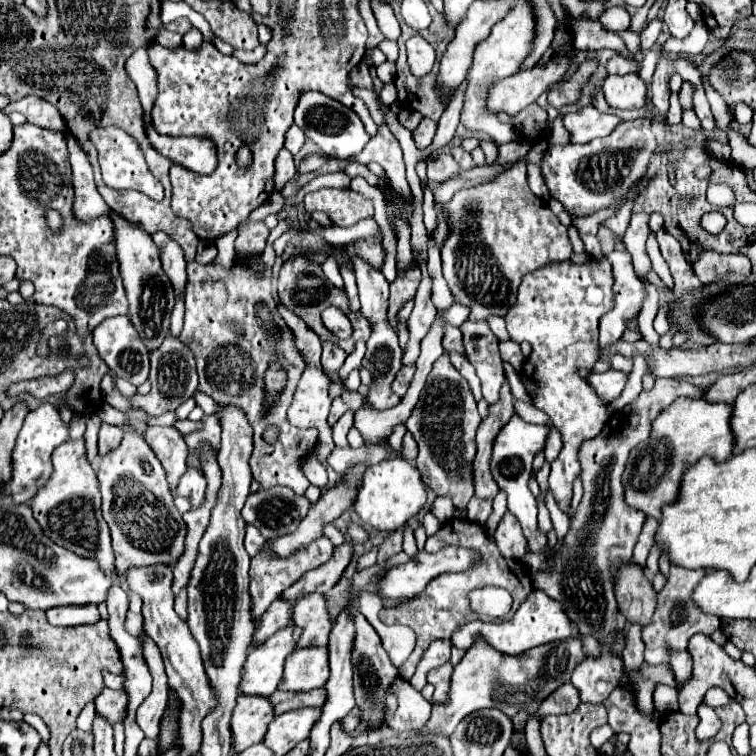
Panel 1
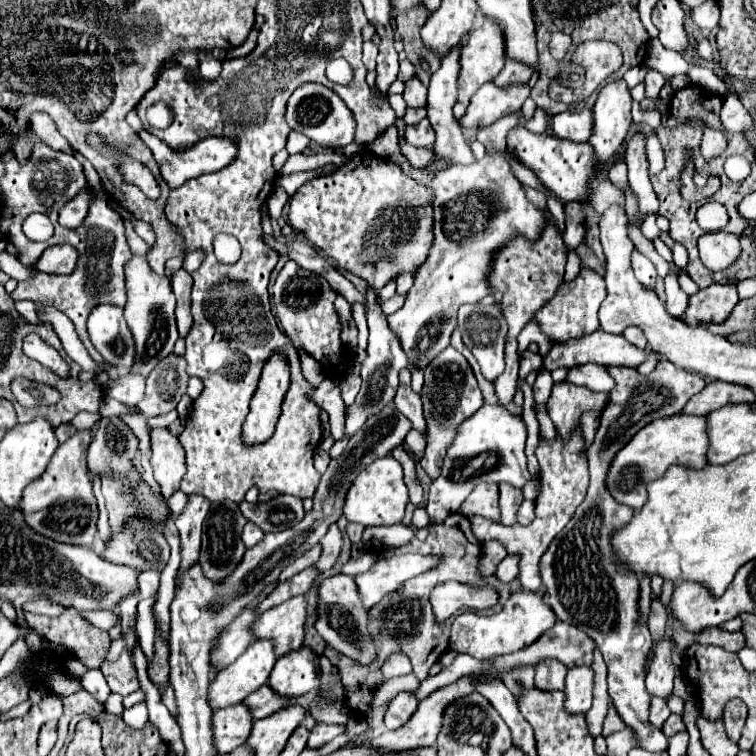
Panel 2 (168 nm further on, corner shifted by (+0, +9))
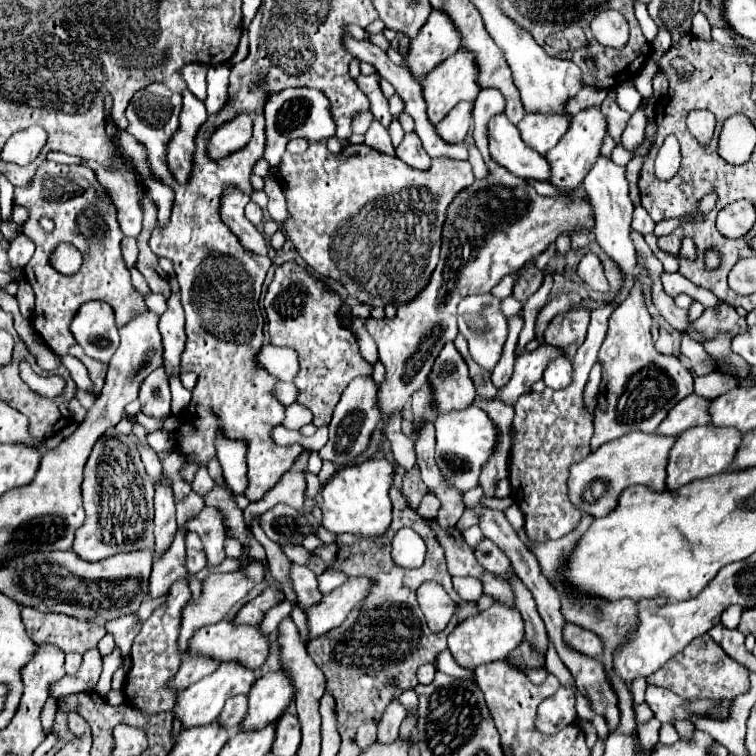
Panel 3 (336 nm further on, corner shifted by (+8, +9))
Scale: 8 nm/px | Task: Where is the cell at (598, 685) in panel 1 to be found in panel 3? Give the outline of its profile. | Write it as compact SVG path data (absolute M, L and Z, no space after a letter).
M559 686L559 690L539 704L537 728L543 734L557 734L561 728L577 718L575 690L571 686Z

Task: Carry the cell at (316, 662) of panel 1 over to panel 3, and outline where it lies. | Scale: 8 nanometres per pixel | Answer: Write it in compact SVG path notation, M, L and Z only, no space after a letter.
M285 670L267 672L261 676L249 692L249 714L243 720L241 728L263 728L271 722L277 722L293 700L293 680Z

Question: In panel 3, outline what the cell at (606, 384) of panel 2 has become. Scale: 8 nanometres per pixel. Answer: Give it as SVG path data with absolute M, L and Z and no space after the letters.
M557 358L557 360L549 362L549 366L543 374L543 382L553 390L567 388L573 382L573 364L571 364L571 360Z

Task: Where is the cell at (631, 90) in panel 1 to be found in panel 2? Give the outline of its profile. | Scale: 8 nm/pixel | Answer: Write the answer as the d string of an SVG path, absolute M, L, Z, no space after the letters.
M625 80L609 82L593 106L593 130L587 144L595 150L597 164L609 162L621 148L631 126L631 94Z

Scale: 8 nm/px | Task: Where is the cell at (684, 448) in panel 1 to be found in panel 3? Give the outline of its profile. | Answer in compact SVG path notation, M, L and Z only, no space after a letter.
M629 432L629 436L621 436L621 440L613 440L603 444L595 452L591 452L585 460L577 462L569 470L569 498L581 510L595 518L605 516L613 504L617 504L617 496L627 486L645 484L657 492L665 490L665 476L667 476L667 462L669 452L677 436L661 436L661 434L647 434L647 432Z

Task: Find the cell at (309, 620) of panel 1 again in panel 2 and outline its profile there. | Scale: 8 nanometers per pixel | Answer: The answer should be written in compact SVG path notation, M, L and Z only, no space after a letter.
M295 596L277 608L261 614L253 626L255 640L271 640L275 656L281 658L293 650L299 650L303 644L303 624L305 624L307 602L303 596Z

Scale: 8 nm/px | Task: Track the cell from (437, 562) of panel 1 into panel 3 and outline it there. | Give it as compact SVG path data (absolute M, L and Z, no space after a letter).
M351 576L343 586L325 594L319 604L309 608L307 618L309 618L311 638L341 626L347 614L357 604L361 604L365 596L369 596L369 584L373 584L373 580L365 576Z

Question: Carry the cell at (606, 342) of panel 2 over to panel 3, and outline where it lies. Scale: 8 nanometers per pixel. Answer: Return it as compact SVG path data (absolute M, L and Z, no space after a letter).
M539 344L533 352L523 352L517 356L515 372L511 380L501 388L501 400L507 404L513 404L521 394L531 390L531 384L541 380L549 360L555 360L557 356L565 356L561 348L553 348L551 344Z

